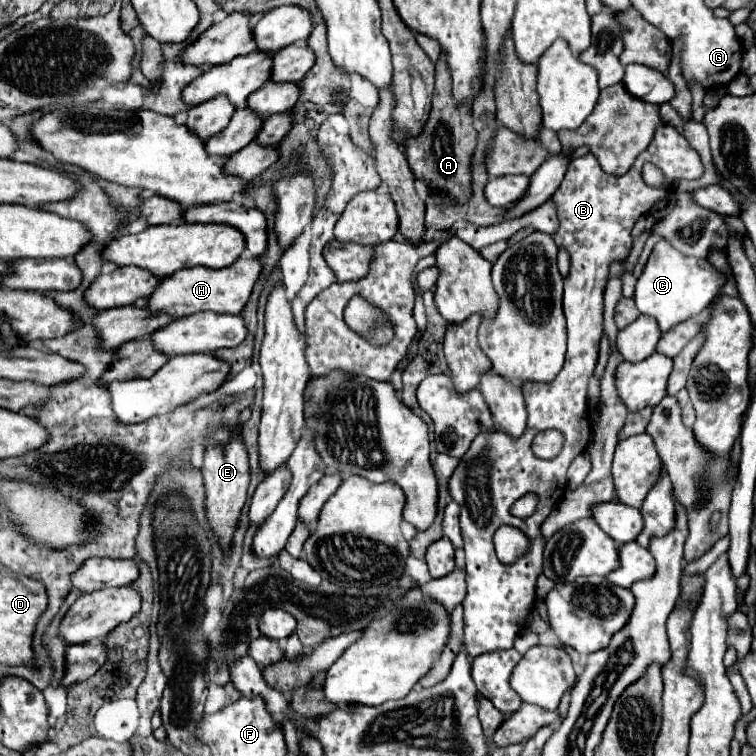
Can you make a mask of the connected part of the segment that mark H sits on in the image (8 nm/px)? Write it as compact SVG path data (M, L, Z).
M241 257L231 267L223 267L223 269L207 269L207 267L181 269L181 271L169 275L169 279L161 279L159 287L149 297L147 307L151 307L151 311L169 313L177 319L185 317L185 315L193 315L197 311L239 315L253 293L253 285L257 283L261 269L263 269L261 261L255 257L253 259Z

